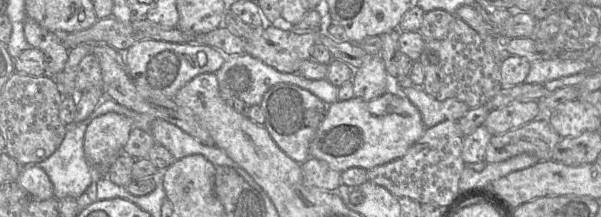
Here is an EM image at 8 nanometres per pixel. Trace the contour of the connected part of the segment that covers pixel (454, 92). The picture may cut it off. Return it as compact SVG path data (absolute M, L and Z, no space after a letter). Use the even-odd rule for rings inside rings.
M457 16L445 39L425 41L419 61L425 76L422 88L441 102L455 98L477 108L486 105L503 87L500 64L486 50L480 35Z

